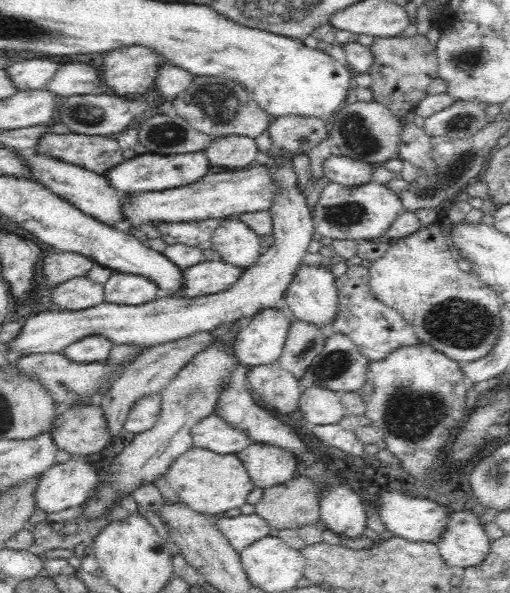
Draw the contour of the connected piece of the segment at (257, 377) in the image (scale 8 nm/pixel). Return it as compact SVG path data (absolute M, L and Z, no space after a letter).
M278 361L268 365L249 367L247 380L251 389L265 406L275 408L281 414L291 414L298 408L302 390L297 377L281 368Z

